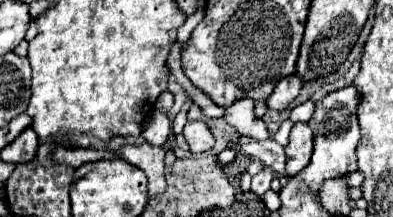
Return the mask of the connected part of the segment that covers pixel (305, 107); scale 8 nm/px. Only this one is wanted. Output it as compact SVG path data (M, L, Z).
M306 100L304 104L296 106L296 108L290 112L290 118L292 118L294 122L308 122L308 118L312 116L312 112L314 112L314 102L312 102L312 100Z

